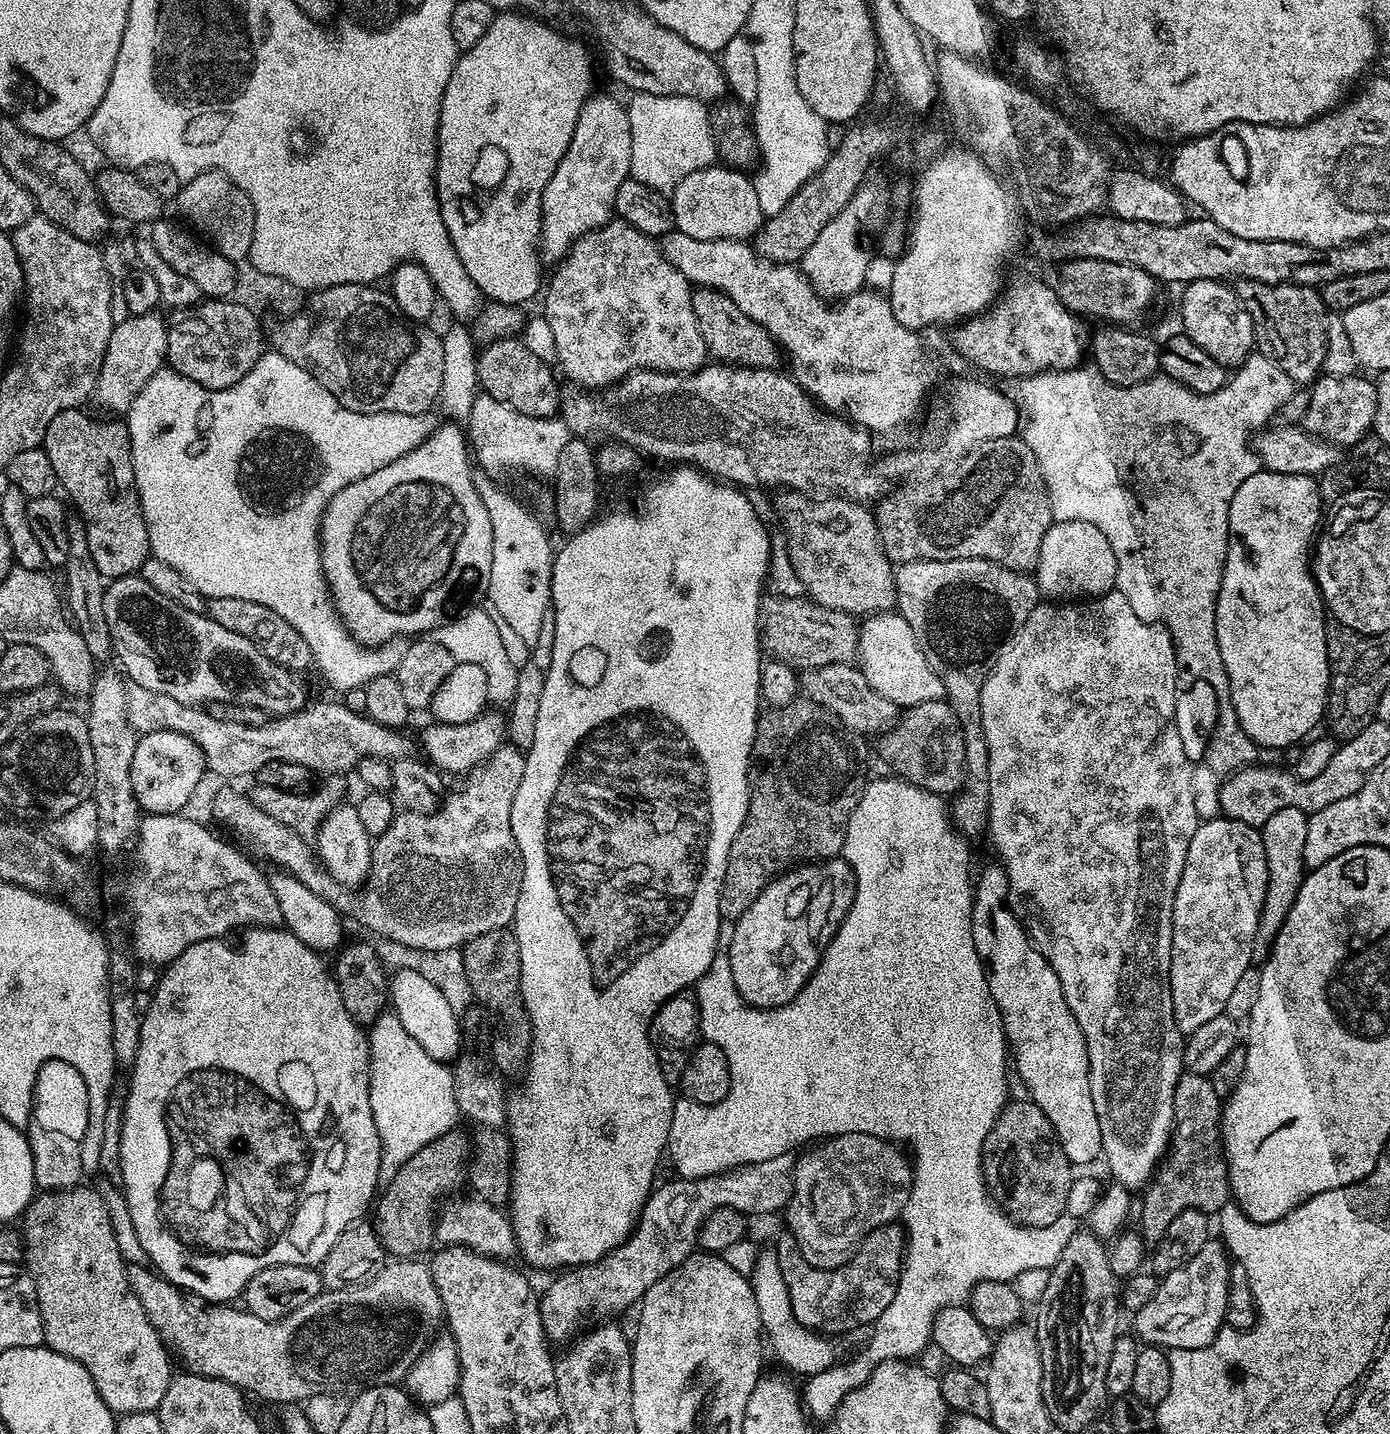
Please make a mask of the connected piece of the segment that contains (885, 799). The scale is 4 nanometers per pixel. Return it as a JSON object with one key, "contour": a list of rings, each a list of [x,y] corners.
{"contour":[[[909,784],[907,788],[902,786],[891,786],[889,790],[881,790],[875,793],[872,800],[869,801],[867,807],[864,808],[862,814],[856,815],[854,823],[850,824],[850,830],[846,833],[846,842],[844,843],[844,851],[842,859],[852,867],[852,872],[856,875],[856,893],[852,899],[850,910],[844,915],[844,921],[840,923],[840,928],[834,934],[834,938],[829,942],[828,947],[824,950],[824,955],[820,957],[820,965],[814,970],[814,974],[802,986],[802,990],[796,995],[793,1000],[786,1002],[777,1008],[754,1008],[752,1005],[746,1003],[742,997],[738,997],[736,1004],[732,1004],[732,1016],[736,1016],[736,1020],[728,1020],[728,1008],[716,1008],[716,1016],[712,1016],[712,1020],[720,1020],[720,1028],[728,1028],[728,1036],[720,1036],[720,1041],[717,1046],[726,1054],[726,1062],[730,1066],[730,1090],[726,1094],[726,1098],[722,1098],[722,1102],[717,1104],[695,1104],[694,1114],[702,1120],[696,1131],[696,1180],[703,1176],[716,1176],[720,1172],[730,1172],[733,1168],[744,1168],[747,1164],[757,1164],[758,1162],[766,1162],[766,1158],[774,1158],[783,1152],[792,1152],[796,1150],[799,1144],[807,1145],[809,1142],[820,1142],[825,1138],[834,1136],[841,1136],[842,1134],[850,1134],[857,1132],[858,1134],[870,1134],[877,1136],[883,1140],[887,1140],[897,1146],[905,1146],[909,1144],[912,1147],[910,1151],[911,1159],[914,1161],[912,1170],[912,1189],[910,1190],[910,1198],[906,1202],[902,1213],[902,1227],[906,1233],[906,1247],[904,1250],[904,1269],[900,1275],[898,1282],[898,1290],[894,1294],[894,1302],[890,1302],[890,1306],[886,1306],[884,1311],[888,1316],[888,1334],[880,1334],[880,1357],[884,1360],[907,1360],[911,1361],[924,1347],[929,1347],[932,1339],[932,1323],[934,1318],[944,1308],[953,1306],[960,1306],[967,1301],[971,1296],[974,1286],[978,1286],[987,1280],[1003,1280],[1011,1282],[1011,1280],[1018,1274],[1022,1274],[1022,1270],[1034,1270],[1036,1267],[1032,1265],[1032,1260],[1048,1260],[1048,1252],[1056,1250],[1056,1248],[1048,1248],[1048,1236],[1024,1236],[1024,1225],[1015,1224],[1012,1219],[1005,1214],[1004,1209],[992,1199],[988,1186],[984,1182],[984,1143],[990,1134],[990,1130],[994,1126],[994,1122],[1000,1117],[1000,1112],[1004,1109],[1005,1104],[1009,1103],[1010,1095],[1008,1096],[1008,1072],[1010,1076],[1010,1049],[1008,1047],[1008,1040],[1004,1036],[1004,1023],[1000,1017],[998,1006],[994,1002],[994,998],[990,994],[990,986],[988,979],[984,973],[984,963],[978,958],[978,950],[974,946],[974,934],[972,933],[972,893],[974,891],[974,868],[972,872],[972,860],[968,857],[969,841],[961,836],[956,831],[951,819],[949,809],[946,807],[945,801],[941,797],[935,796],[933,792],[928,792],[924,788],[919,788],[913,784]]]}

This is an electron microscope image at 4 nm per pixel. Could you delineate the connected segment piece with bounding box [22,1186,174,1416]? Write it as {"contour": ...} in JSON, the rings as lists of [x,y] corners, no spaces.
{"contour":[[[84,1187],[67,1188],[64,1192],[40,1192],[28,1205],[28,1210],[22,1217],[22,1225],[24,1224],[24,1228],[22,1227],[24,1238],[23,1263],[26,1265],[26,1271],[36,1281],[36,1293],[44,1323],[44,1344],[68,1360],[78,1362],[84,1367],[86,1374],[90,1374],[102,1402],[106,1402],[106,1406],[112,1413],[129,1416],[135,1412],[156,1412],[172,1381],[174,1360],[168,1349],[165,1348],[163,1338],[154,1330],[150,1318],[146,1318],[146,1310],[142,1310],[142,1302],[138,1302],[134,1290],[130,1290],[126,1259],[124,1260],[123,1254],[120,1253],[120,1240],[116,1237],[116,1228],[112,1225],[112,1212],[108,1209],[107,1202],[94,1189]]]}

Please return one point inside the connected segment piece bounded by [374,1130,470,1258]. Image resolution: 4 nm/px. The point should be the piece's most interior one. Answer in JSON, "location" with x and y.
{"location":[406,1214]}

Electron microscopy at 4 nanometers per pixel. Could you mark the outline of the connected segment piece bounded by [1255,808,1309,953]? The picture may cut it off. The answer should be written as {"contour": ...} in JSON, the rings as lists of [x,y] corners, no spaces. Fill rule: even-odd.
{"contour":[[[1297,808],[1278,810],[1278,814],[1270,814],[1260,833],[1264,849],[1266,850],[1266,870],[1268,871],[1268,885],[1266,898],[1260,915],[1260,925],[1256,935],[1255,951],[1257,953],[1269,951],[1270,945],[1280,932],[1280,927],[1286,922],[1286,914],[1290,914],[1290,906],[1294,906],[1296,895],[1303,882],[1306,869],[1304,867],[1304,847],[1306,846],[1306,826],[1309,813]]]}

